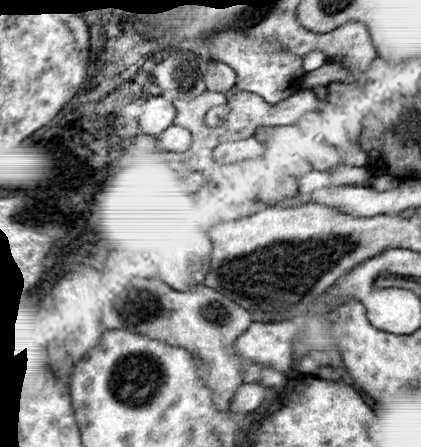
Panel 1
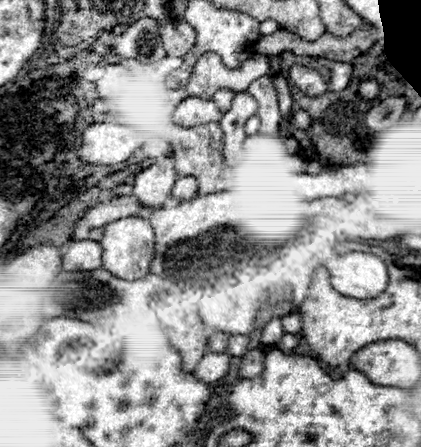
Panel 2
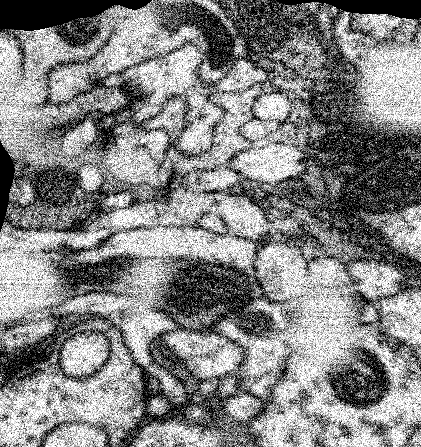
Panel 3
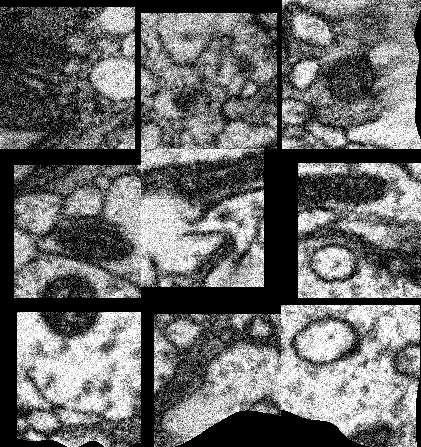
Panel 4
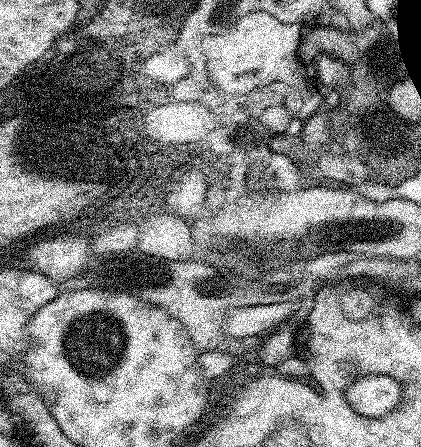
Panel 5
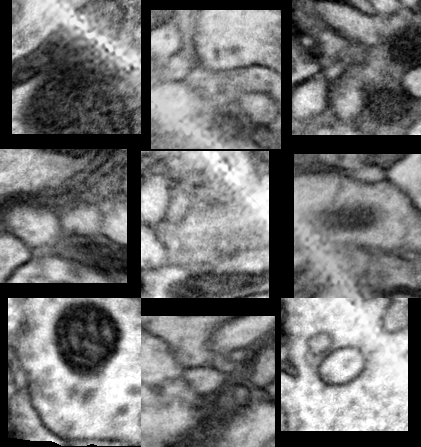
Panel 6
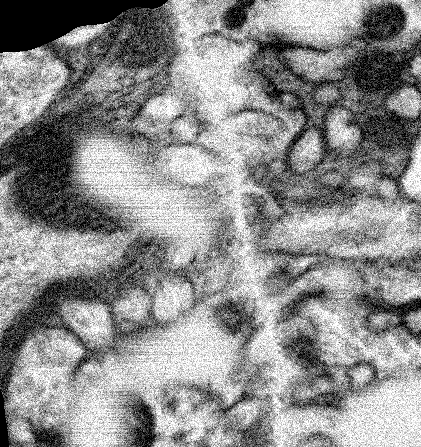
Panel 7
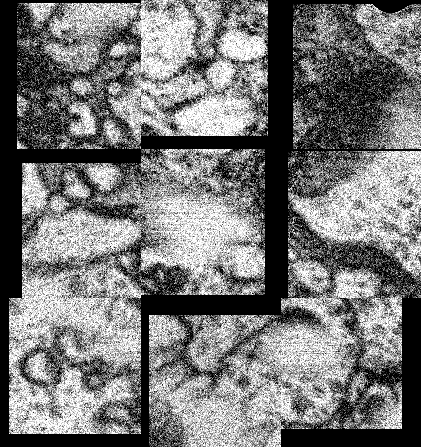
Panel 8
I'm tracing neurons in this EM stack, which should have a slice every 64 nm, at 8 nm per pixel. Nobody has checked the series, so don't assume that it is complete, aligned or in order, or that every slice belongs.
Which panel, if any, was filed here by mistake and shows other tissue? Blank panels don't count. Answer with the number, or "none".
none

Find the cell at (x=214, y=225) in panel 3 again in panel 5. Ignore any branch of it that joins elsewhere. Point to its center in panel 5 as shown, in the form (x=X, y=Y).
(x=217, y=197)

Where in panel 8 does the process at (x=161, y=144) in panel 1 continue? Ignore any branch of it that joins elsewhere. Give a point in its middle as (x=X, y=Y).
(x=219, y=72)

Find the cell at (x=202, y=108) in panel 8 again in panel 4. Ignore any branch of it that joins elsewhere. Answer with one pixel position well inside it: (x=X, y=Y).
(x=119, y=79)

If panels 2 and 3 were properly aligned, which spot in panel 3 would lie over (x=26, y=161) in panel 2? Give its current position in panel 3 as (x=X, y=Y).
(x=375, y=175)

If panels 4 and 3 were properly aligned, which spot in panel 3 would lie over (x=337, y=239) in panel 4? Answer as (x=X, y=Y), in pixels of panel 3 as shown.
(x=80, y=329)

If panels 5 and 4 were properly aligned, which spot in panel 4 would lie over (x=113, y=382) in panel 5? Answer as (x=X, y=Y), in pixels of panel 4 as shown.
(x=91, y=342)

